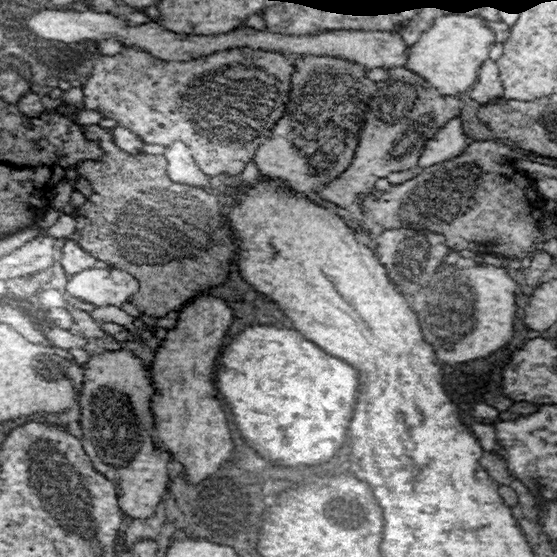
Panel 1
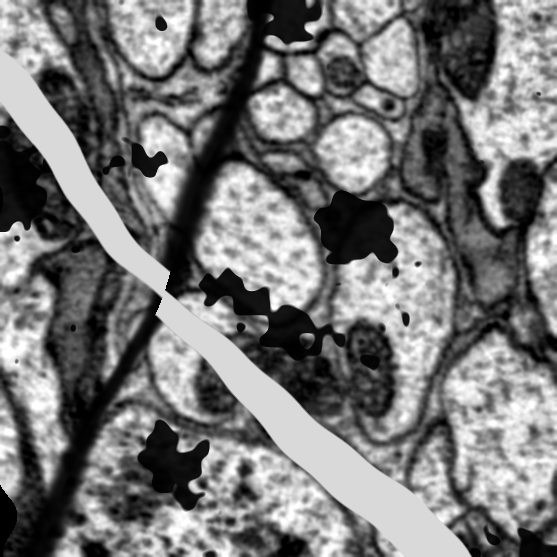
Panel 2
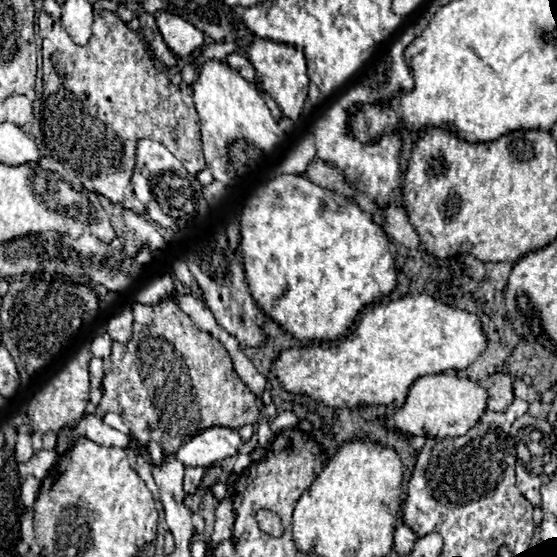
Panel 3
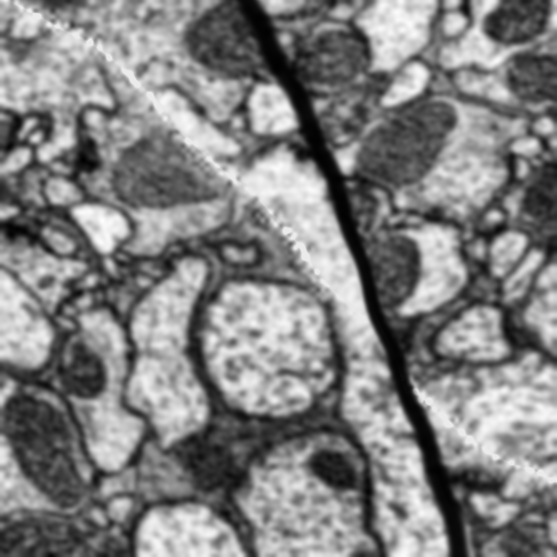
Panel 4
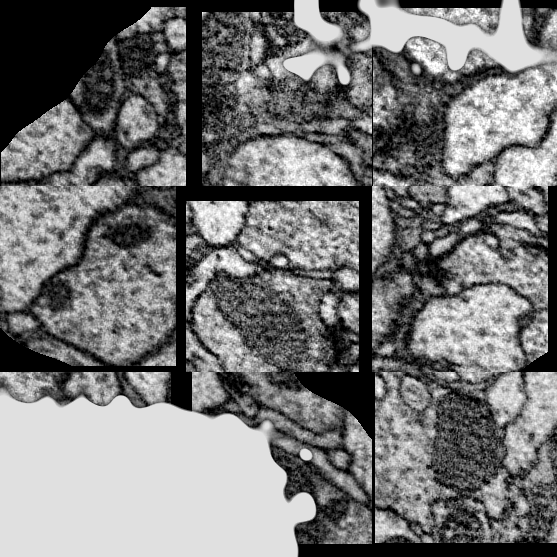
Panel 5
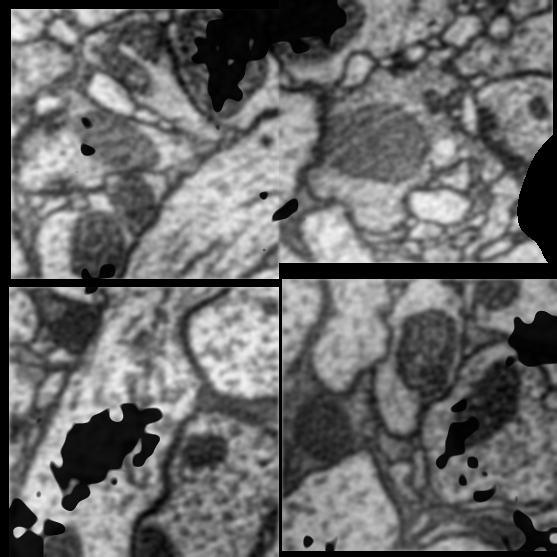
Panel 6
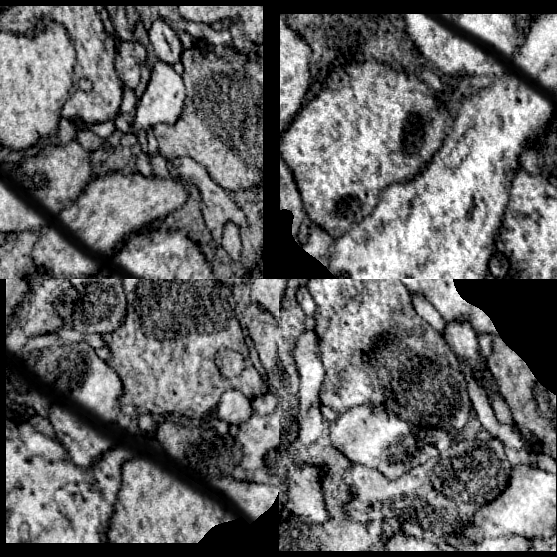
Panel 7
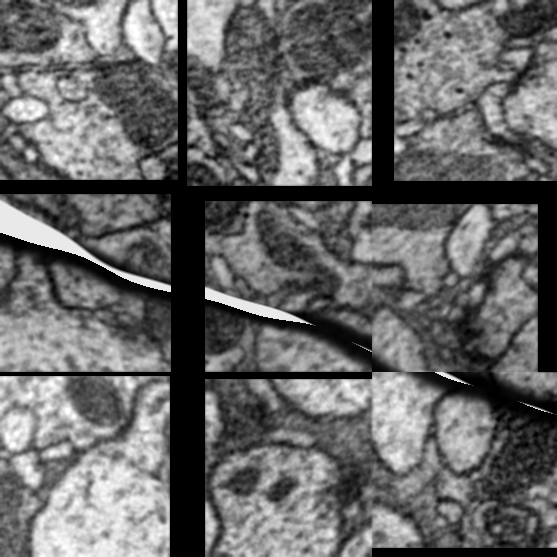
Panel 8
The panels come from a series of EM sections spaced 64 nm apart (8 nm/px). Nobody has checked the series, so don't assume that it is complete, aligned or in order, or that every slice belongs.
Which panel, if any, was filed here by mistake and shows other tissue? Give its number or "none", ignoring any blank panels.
2

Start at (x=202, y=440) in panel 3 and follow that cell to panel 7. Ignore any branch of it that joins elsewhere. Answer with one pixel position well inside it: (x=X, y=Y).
(x=163, y=101)

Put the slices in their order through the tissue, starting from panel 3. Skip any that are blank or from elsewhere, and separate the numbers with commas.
3, 8, 5, 7, 4, 1, 6

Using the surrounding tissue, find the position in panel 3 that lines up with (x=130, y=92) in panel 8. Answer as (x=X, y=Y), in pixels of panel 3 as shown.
(x=72, y=134)

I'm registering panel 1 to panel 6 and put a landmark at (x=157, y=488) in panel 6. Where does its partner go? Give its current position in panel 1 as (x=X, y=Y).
(x=389, y=546)

